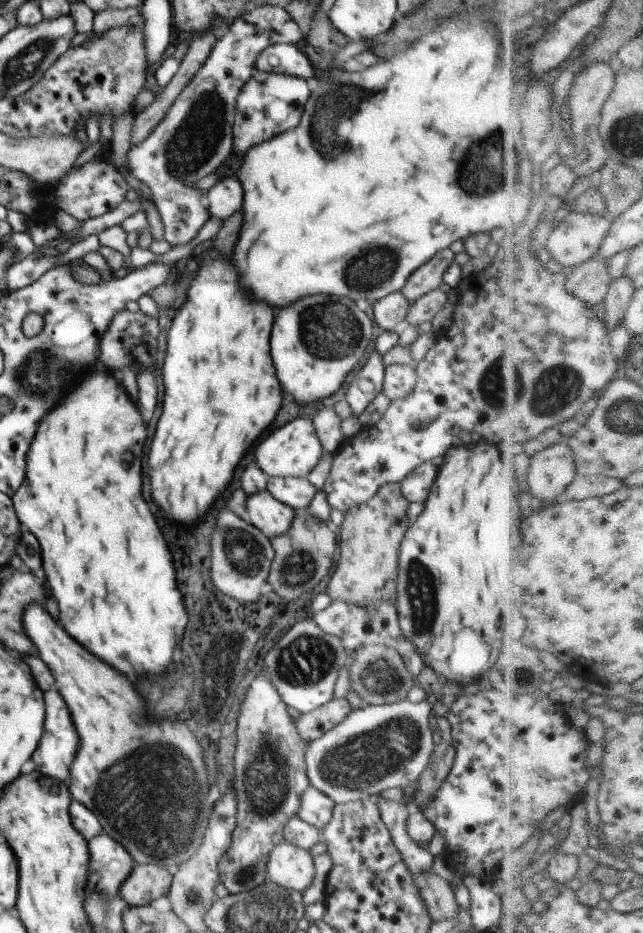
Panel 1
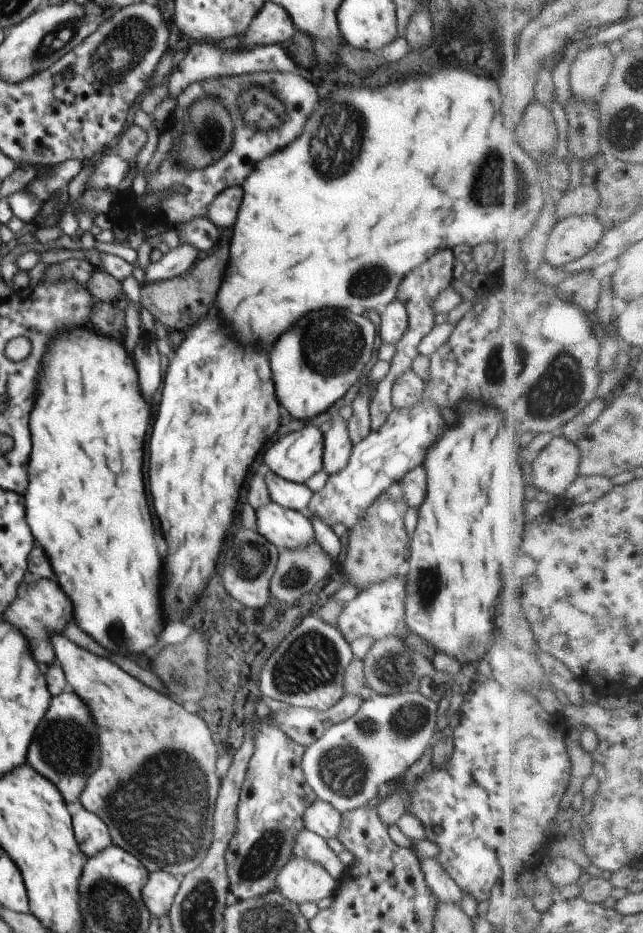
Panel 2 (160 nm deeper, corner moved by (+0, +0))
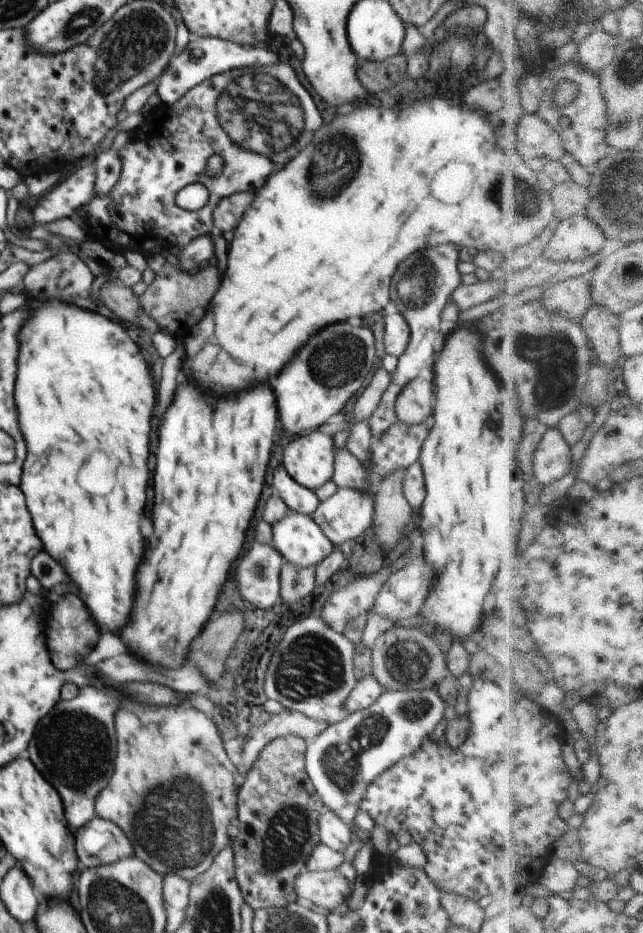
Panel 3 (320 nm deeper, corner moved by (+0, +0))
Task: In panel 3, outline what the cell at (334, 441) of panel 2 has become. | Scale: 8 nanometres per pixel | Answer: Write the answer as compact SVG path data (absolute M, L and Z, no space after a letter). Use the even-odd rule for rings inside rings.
M335 448L335 469L331 481L350 490L358 490L362 486L365 486L366 491L369 490L369 482L365 482L363 464L347 449Z

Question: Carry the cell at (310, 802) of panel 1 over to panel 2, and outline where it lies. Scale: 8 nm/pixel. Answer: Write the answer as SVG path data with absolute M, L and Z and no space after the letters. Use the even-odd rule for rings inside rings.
M317 799L305 810L303 823L306 829L327 841L339 835L341 814L331 804Z

